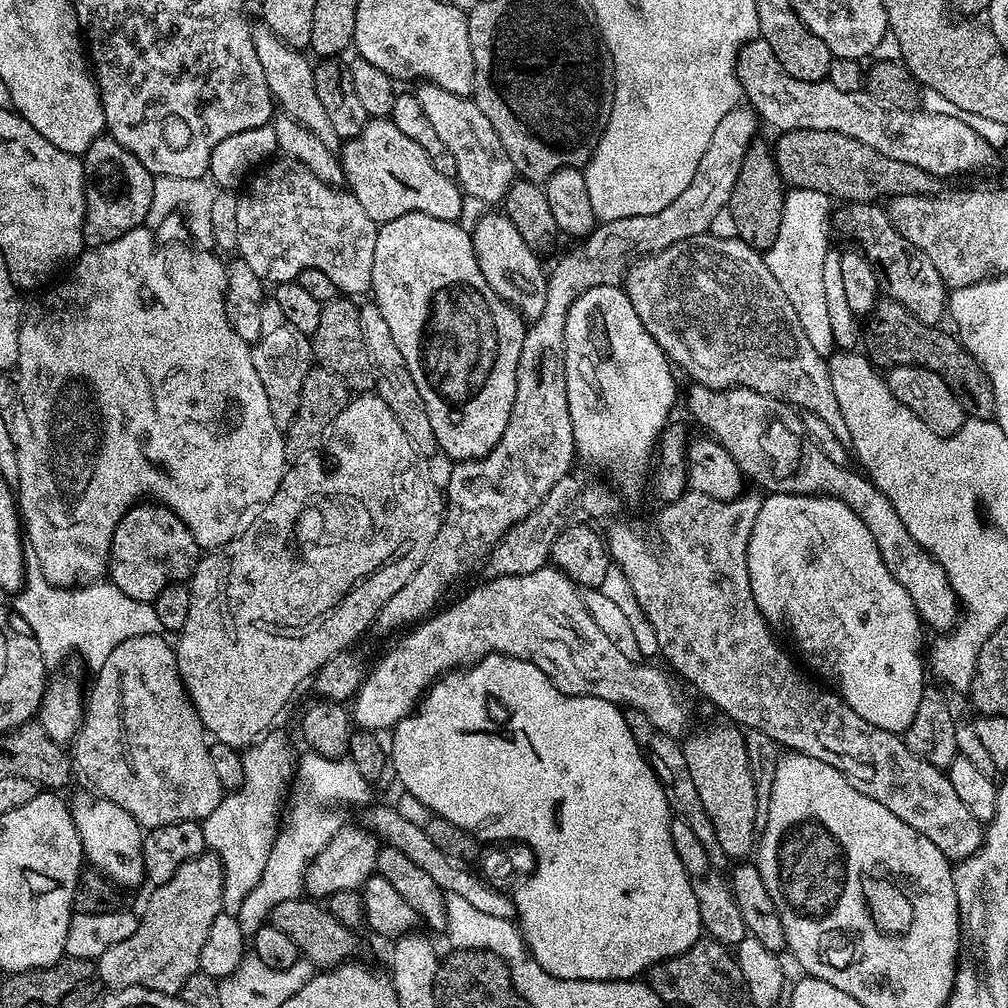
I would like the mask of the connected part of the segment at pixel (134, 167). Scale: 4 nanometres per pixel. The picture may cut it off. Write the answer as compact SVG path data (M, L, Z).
M104 134L82 153L82 158L88 161L84 167L84 243L88 248L97 248L145 223L147 211L150 210L154 177L144 170L142 162L138 162L134 154L120 152L119 142Z

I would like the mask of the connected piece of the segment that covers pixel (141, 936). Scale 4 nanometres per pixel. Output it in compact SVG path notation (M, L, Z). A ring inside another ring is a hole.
M205 850L199 858L178 866L174 878L170 882L153 887L152 897L139 917L139 924L134 934L126 938L126 942L118 942L118 946L110 946L106 954L98 961L98 979L105 989L145 988L161 992L167 996L176 996L190 978L190 974L198 971L202 942L206 942L206 934L210 934L210 925L219 912L223 912L223 892L226 881L226 869L220 863L214 851Z

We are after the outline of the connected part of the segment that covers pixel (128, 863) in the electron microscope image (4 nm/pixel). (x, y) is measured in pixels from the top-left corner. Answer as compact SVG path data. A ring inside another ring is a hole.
M95 791L76 792L70 799L74 826L78 830L78 838L82 842L84 859L95 871L103 872L107 880L124 888L136 888L145 883L144 859L142 846L144 845L144 832L140 823L122 806L114 806L106 797Z

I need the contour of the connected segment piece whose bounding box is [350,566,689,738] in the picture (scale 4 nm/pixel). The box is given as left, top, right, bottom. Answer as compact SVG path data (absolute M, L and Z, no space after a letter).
M545 566L533 573L488 578L484 582L485 584L470 589L449 608L441 607L421 620L373 668L371 665L350 704L350 716L357 729L377 733L395 728L398 721L415 709L424 693L441 676L463 670L477 664L483 656L495 654L513 656L538 666L538 670L545 672L552 683L569 696L593 696L617 706L636 708L639 712L644 712L646 718L650 718L650 722L658 726L658 730L677 738L689 731L688 712L680 705L667 674L656 668L647 668L644 662L626 658L622 650L617 650L614 642L610 642L610 638L602 634L598 622L590 618L590 610L586 610L581 589L559 568Z

